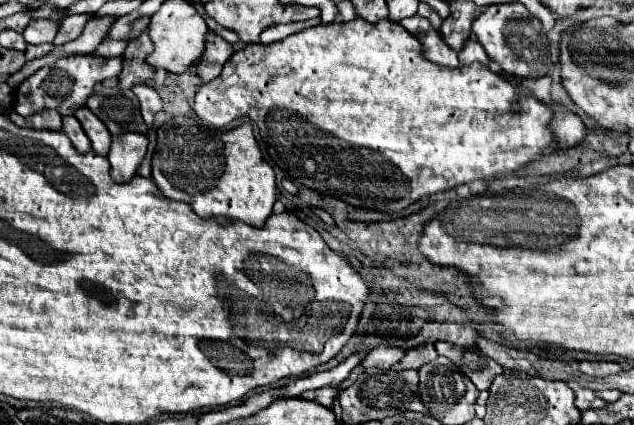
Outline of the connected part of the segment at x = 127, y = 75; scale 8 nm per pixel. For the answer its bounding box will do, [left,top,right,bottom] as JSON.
[117,32,155,90]

